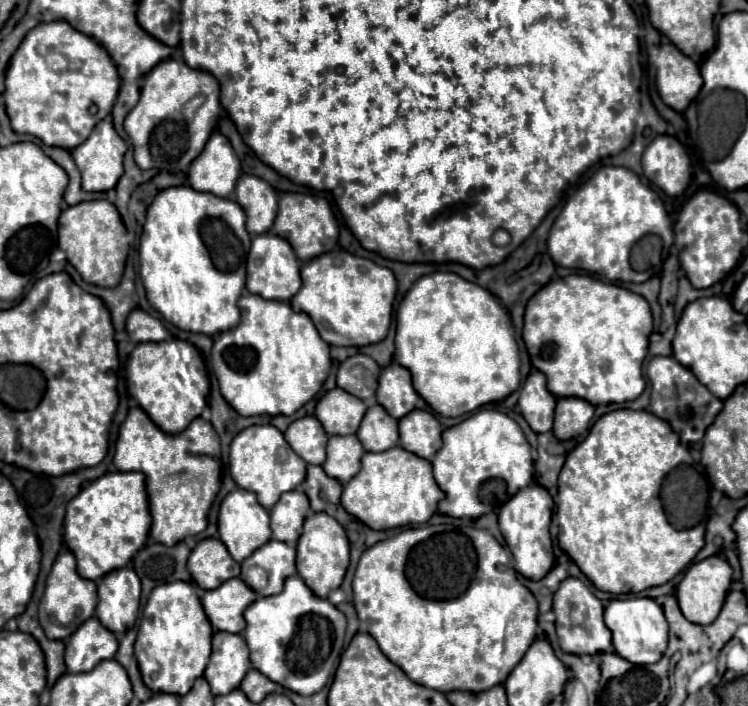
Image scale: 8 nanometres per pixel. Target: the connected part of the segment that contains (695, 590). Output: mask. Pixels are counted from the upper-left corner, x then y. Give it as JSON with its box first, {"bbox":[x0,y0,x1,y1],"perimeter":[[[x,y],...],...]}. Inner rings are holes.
{"bbox":[676,556,732,624],"perimeter":[[[710,556],[702,562],[692,564],[686,570],[686,574],[684,574],[684,578],[682,578],[682,582],[678,584],[678,590],[676,590],[678,606],[684,614],[684,618],[694,622],[694,624],[712,624],[722,610],[730,582],[732,582],[732,568],[722,556]]]}

